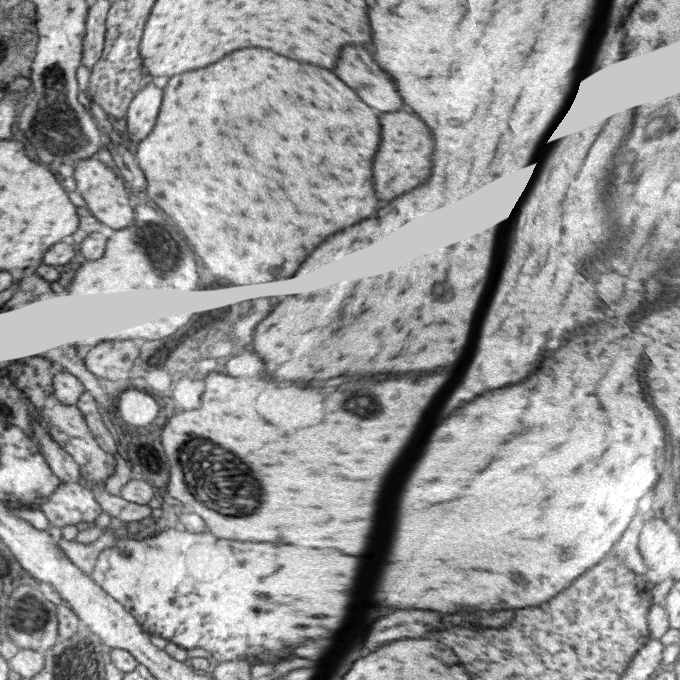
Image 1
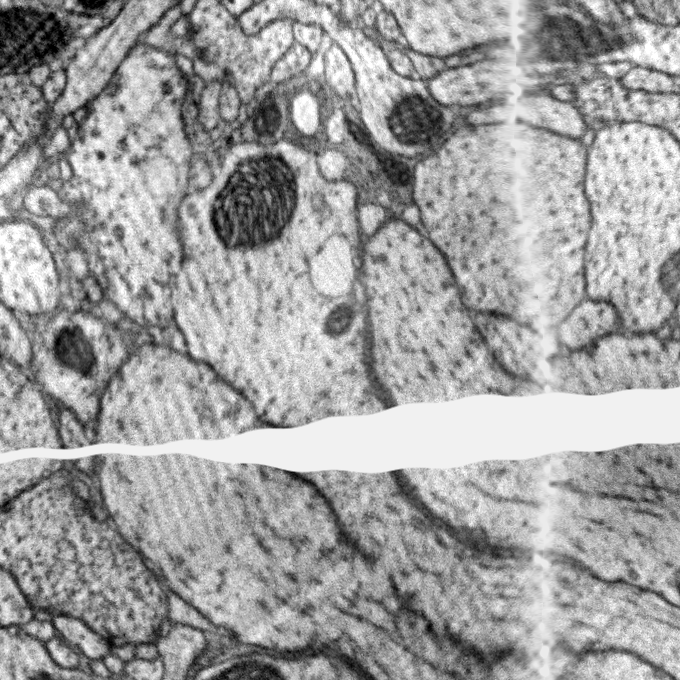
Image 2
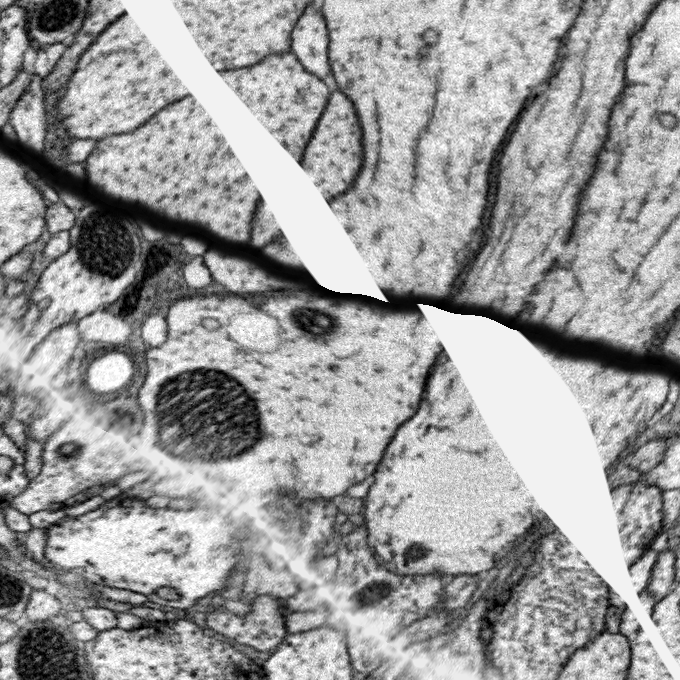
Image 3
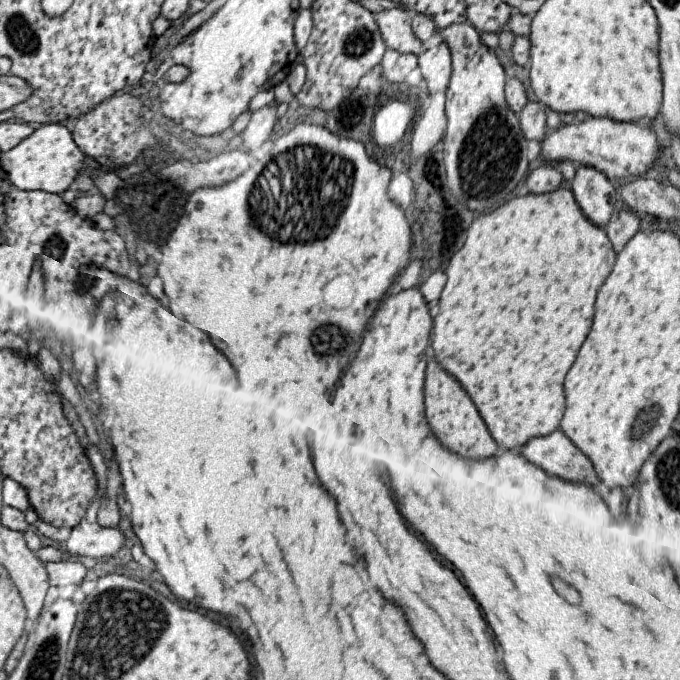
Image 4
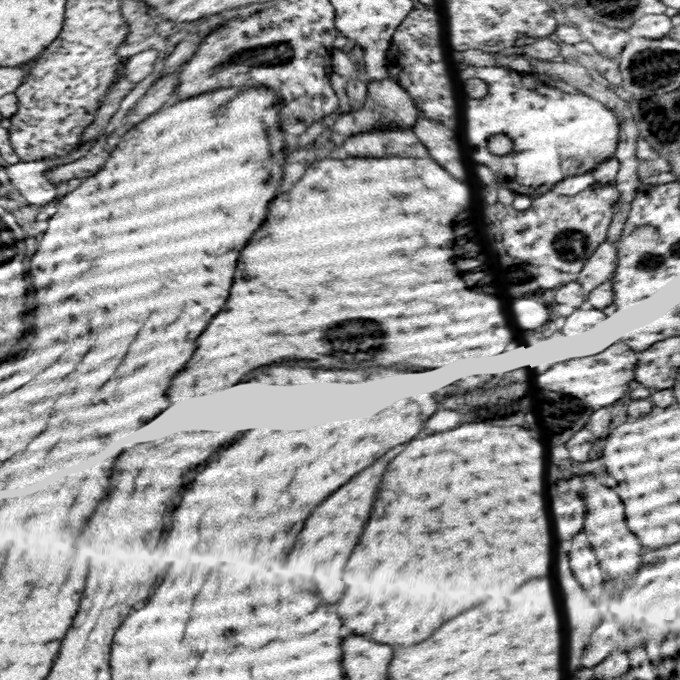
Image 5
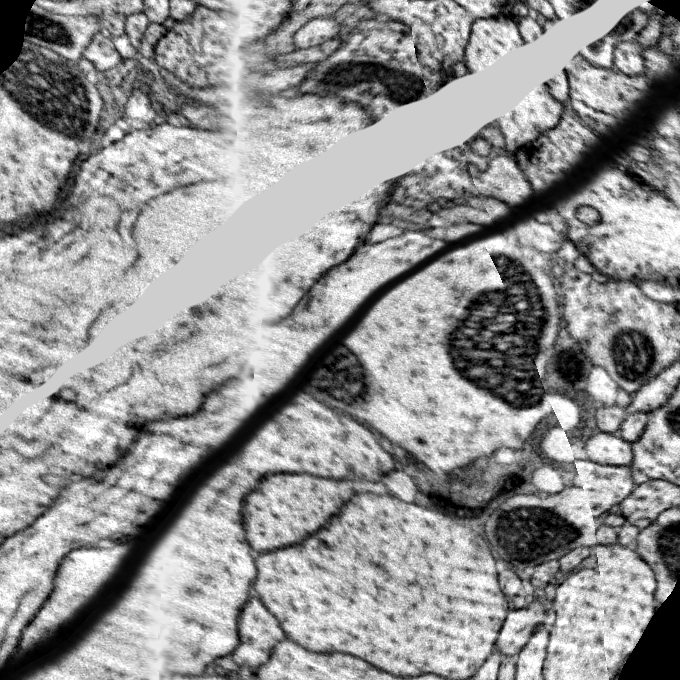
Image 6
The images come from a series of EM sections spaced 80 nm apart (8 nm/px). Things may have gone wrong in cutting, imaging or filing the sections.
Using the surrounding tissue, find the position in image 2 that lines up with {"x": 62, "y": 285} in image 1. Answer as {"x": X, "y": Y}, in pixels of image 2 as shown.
{"x": 358, "y": 33}

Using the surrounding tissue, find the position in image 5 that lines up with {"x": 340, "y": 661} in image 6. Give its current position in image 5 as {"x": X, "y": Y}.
{"x": 459, "y": 628}

